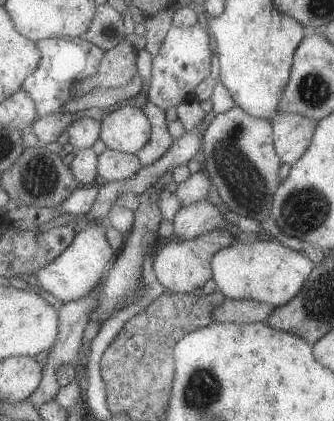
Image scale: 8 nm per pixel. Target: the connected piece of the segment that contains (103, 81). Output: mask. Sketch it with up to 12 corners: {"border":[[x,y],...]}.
{"border":[[125,38],[100,73],[76,84],[74,99],[105,86],[126,88],[140,74],[138,49]]}

